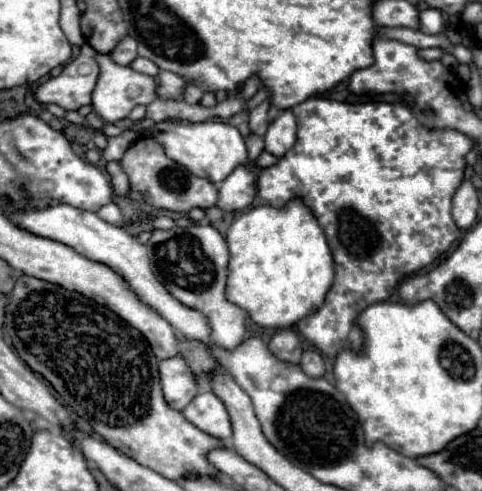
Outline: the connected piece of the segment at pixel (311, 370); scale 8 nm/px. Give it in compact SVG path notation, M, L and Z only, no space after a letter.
M306 350L306 352L302 354L300 368L302 368L304 374L310 376L310 378L322 378L322 376L324 376L324 370L326 370L326 364L324 364L324 358L322 358L316 350Z

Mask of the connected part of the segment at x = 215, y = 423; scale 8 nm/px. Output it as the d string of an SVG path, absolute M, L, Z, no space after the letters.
M210 390L200 392L182 410L182 414L186 416L188 422L192 422L196 428L200 428L202 432L206 432L206 434L210 434L214 438L220 438L224 442L228 442L232 438L232 426L230 426L226 406Z

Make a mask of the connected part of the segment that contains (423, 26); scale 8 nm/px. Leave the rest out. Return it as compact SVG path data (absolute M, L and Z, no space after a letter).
M428 8L420 12L420 30L424 34L440 34L444 30L444 16L436 8Z

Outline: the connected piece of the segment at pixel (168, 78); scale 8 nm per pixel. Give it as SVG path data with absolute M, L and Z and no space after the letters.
M160 72L156 76L158 88L156 88L156 96L158 98L166 98L166 100L184 100L184 90L186 90L186 80L180 78L178 74L172 72Z

